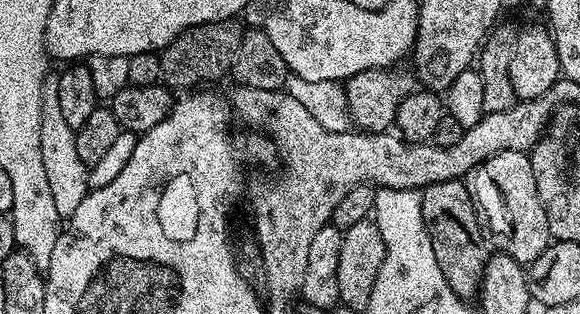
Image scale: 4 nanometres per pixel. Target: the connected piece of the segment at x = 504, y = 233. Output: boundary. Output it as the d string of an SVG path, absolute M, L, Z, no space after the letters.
M499 151L499 155L491 155L473 170L471 192L484 228L500 252L511 255L523 267L543 255L551 243L551 213L541 198L540 185L535 183L528 152Z

